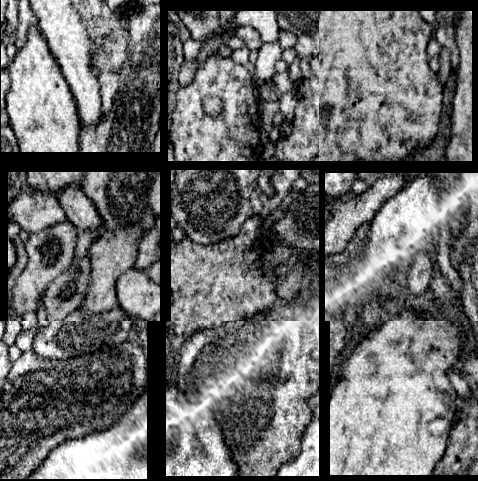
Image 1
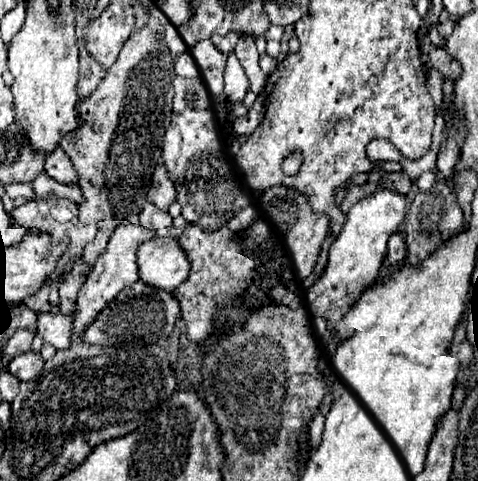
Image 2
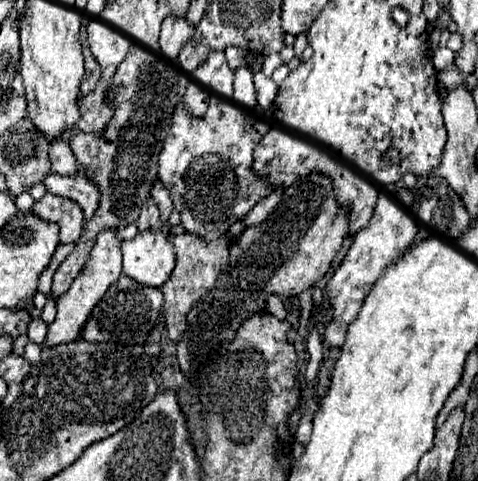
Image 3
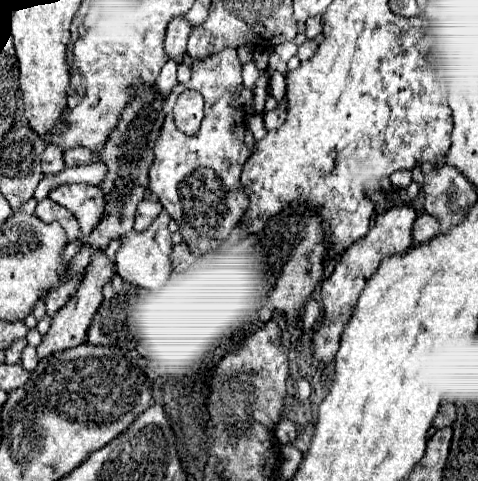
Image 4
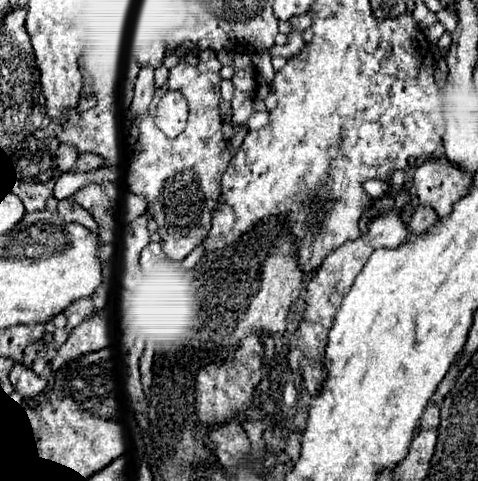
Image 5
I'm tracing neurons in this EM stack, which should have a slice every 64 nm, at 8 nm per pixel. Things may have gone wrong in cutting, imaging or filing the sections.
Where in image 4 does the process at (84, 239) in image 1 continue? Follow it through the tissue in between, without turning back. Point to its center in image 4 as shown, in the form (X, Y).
(129, 153)

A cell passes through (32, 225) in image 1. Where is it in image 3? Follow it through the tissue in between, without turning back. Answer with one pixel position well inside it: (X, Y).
(77, 189)

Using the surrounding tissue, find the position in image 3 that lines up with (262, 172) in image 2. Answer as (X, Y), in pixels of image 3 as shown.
(296, 148)

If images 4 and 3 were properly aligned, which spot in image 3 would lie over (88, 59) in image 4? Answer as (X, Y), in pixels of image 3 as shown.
(96, 47)

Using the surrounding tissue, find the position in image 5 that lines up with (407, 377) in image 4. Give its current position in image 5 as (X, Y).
(396, 376)

